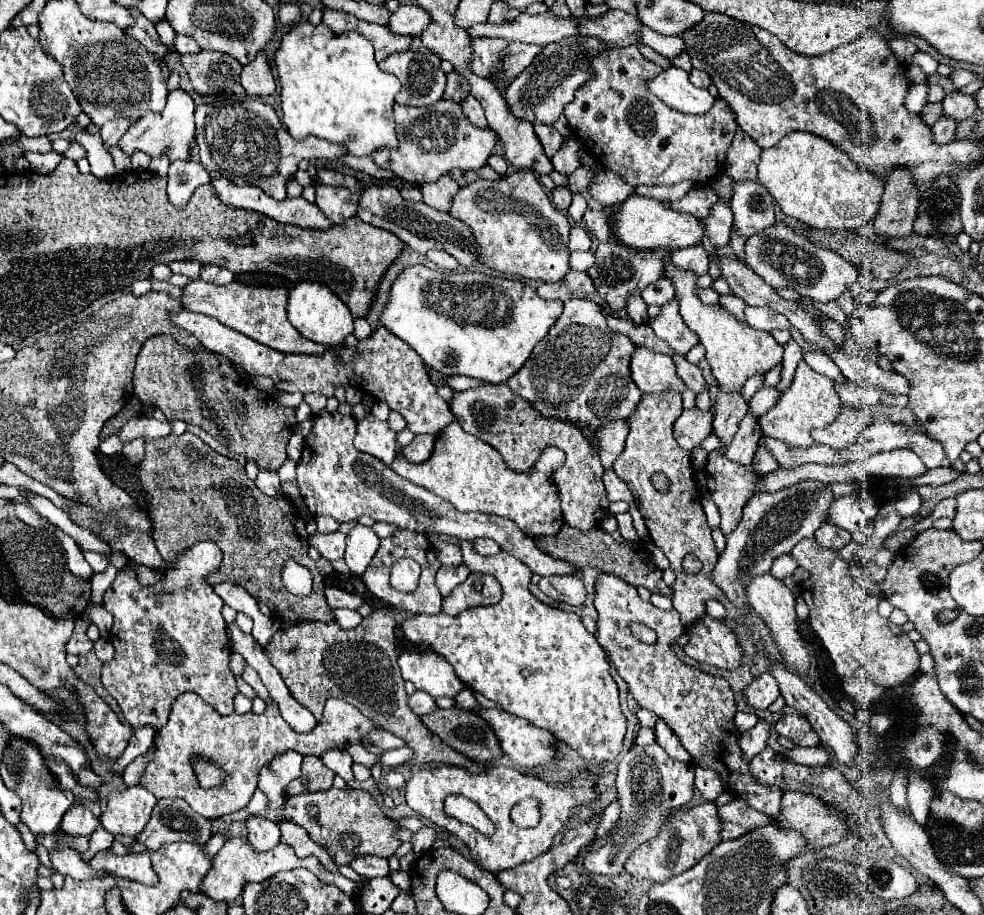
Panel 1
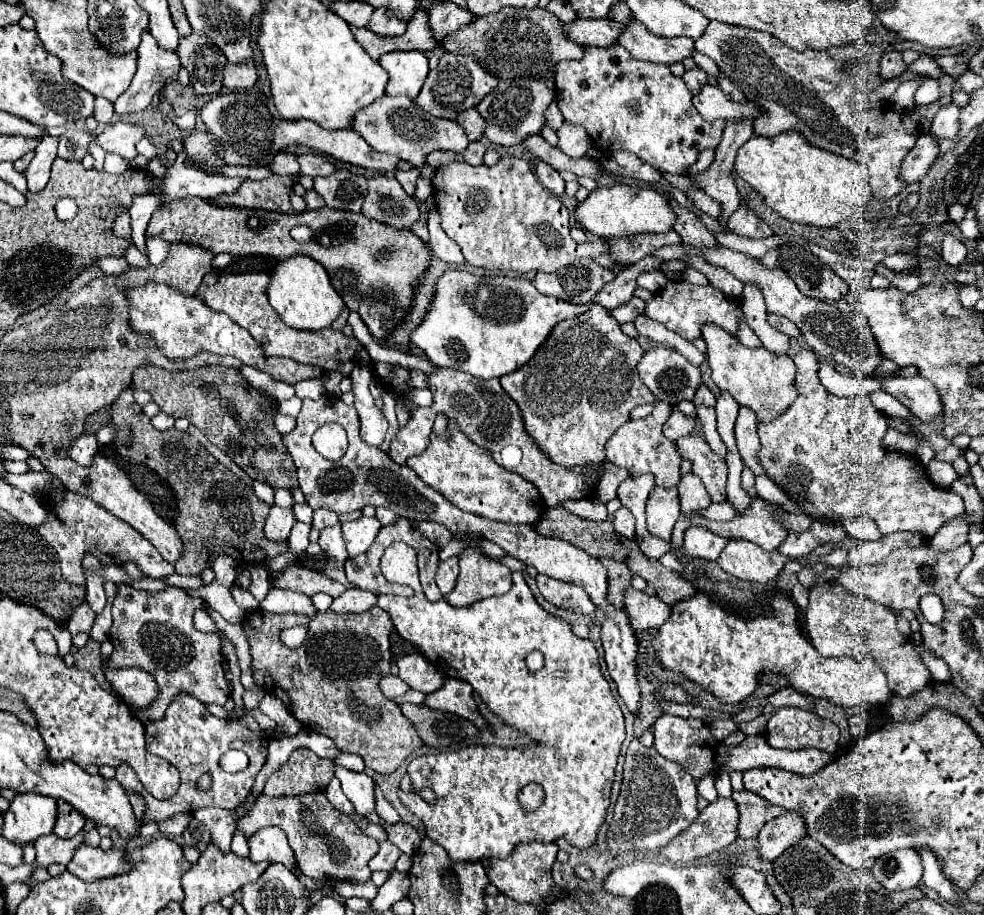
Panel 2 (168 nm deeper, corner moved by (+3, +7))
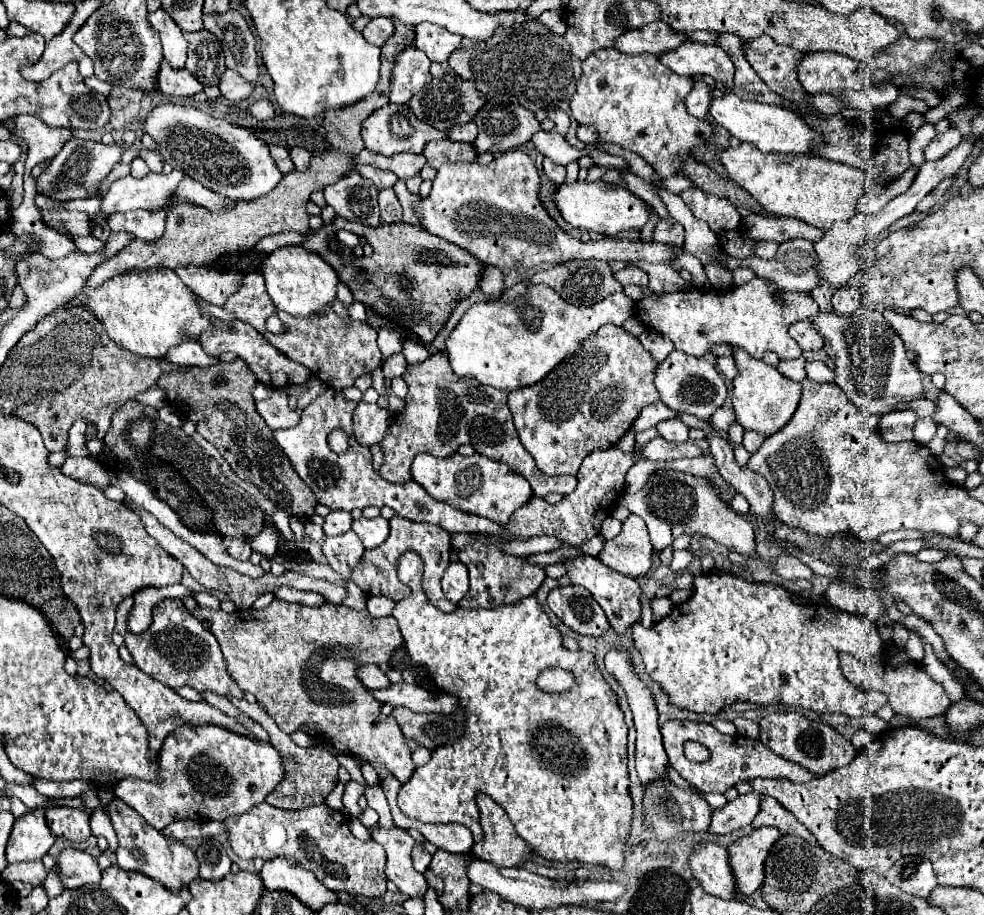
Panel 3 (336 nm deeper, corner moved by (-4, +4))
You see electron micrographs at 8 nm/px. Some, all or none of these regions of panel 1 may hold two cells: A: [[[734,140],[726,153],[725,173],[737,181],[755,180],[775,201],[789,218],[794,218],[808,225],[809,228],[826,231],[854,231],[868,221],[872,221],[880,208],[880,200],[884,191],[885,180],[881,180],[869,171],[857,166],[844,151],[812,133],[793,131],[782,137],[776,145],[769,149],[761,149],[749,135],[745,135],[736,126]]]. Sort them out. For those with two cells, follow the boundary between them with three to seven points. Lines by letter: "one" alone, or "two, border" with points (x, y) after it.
A: two, border (762, 150), (757, 162), (755, 180)

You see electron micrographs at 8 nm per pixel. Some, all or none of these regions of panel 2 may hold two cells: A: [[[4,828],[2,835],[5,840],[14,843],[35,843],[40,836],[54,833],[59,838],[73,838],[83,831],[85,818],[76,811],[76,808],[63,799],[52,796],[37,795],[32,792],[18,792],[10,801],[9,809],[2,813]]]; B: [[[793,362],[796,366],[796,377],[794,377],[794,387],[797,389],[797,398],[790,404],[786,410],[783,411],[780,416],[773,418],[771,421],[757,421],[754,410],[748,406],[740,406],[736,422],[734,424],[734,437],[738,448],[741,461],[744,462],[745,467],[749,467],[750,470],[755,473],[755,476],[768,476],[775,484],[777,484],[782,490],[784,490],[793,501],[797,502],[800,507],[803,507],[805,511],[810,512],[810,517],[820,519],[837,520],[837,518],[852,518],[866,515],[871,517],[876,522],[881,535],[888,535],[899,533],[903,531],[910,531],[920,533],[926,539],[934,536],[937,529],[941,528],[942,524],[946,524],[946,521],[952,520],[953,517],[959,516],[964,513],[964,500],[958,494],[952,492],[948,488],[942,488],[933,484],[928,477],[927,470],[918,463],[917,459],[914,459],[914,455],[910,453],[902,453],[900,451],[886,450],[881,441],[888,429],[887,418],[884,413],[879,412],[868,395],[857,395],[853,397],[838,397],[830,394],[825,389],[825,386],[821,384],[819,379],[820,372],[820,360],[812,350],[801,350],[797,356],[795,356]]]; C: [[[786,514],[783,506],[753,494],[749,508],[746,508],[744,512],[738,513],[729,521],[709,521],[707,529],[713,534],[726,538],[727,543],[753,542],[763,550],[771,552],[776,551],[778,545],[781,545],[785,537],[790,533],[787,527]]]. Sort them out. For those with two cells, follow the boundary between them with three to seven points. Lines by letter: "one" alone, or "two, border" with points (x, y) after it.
A: two, border (57, 799), (56, 816), (53, 832)
B: two, border (758, 421), (755, 426), (759, 438), (757, 457), (768, 475)
C: one

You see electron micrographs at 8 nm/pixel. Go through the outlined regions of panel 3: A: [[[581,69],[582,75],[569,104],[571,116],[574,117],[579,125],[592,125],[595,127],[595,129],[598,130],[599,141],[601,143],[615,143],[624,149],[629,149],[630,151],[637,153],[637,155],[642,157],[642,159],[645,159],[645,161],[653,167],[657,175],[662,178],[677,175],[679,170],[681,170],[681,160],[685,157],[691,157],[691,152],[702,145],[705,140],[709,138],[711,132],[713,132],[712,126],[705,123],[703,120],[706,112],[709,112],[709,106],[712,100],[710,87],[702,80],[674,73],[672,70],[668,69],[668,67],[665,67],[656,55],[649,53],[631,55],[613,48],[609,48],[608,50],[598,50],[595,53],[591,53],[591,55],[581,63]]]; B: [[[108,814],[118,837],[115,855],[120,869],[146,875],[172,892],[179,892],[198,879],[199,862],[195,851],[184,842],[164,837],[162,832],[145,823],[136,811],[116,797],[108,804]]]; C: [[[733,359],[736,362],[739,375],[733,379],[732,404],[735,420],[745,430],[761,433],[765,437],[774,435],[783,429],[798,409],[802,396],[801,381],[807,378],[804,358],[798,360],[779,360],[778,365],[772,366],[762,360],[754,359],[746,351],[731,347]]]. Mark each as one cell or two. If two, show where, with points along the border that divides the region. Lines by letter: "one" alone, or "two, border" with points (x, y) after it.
A: two, border (694, 79), (691, 89), (684, 98), (684, 105), (685, 109), (692, 116), (702, 119)
B: one
C: two, border (777, 367), (786, 377), (800, 382)

